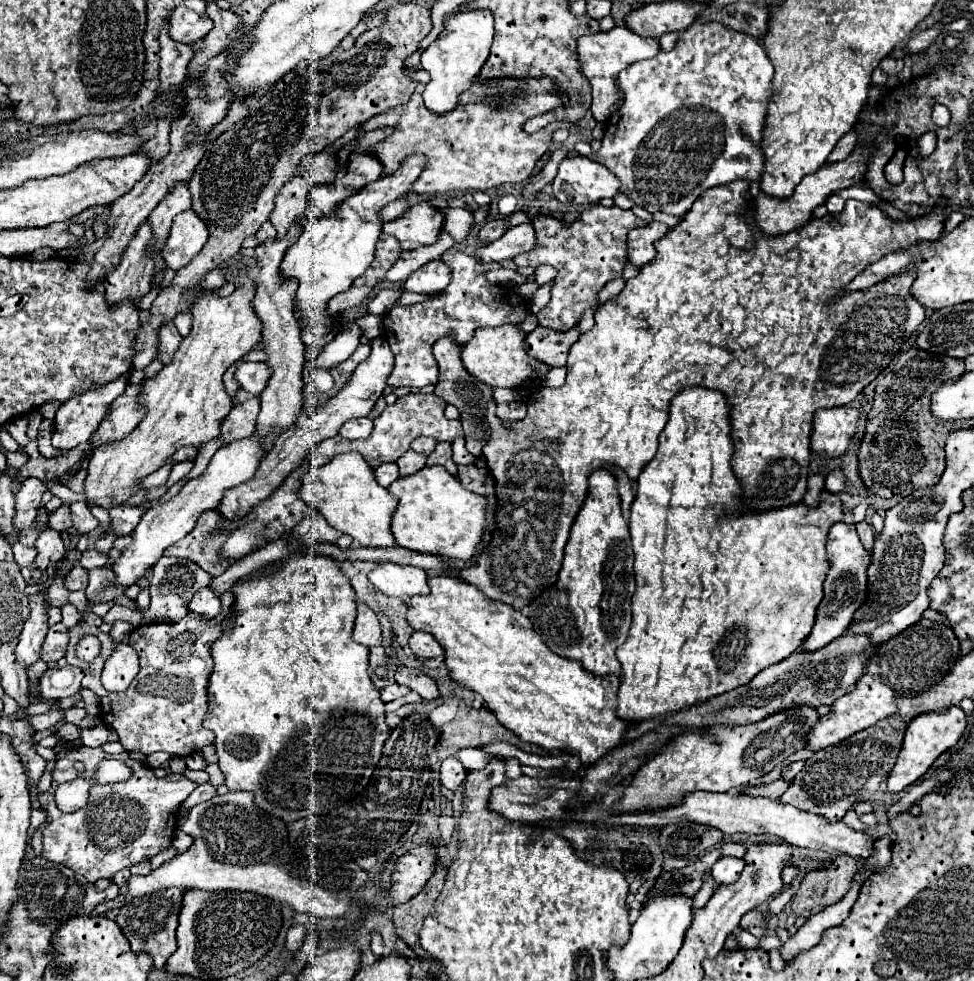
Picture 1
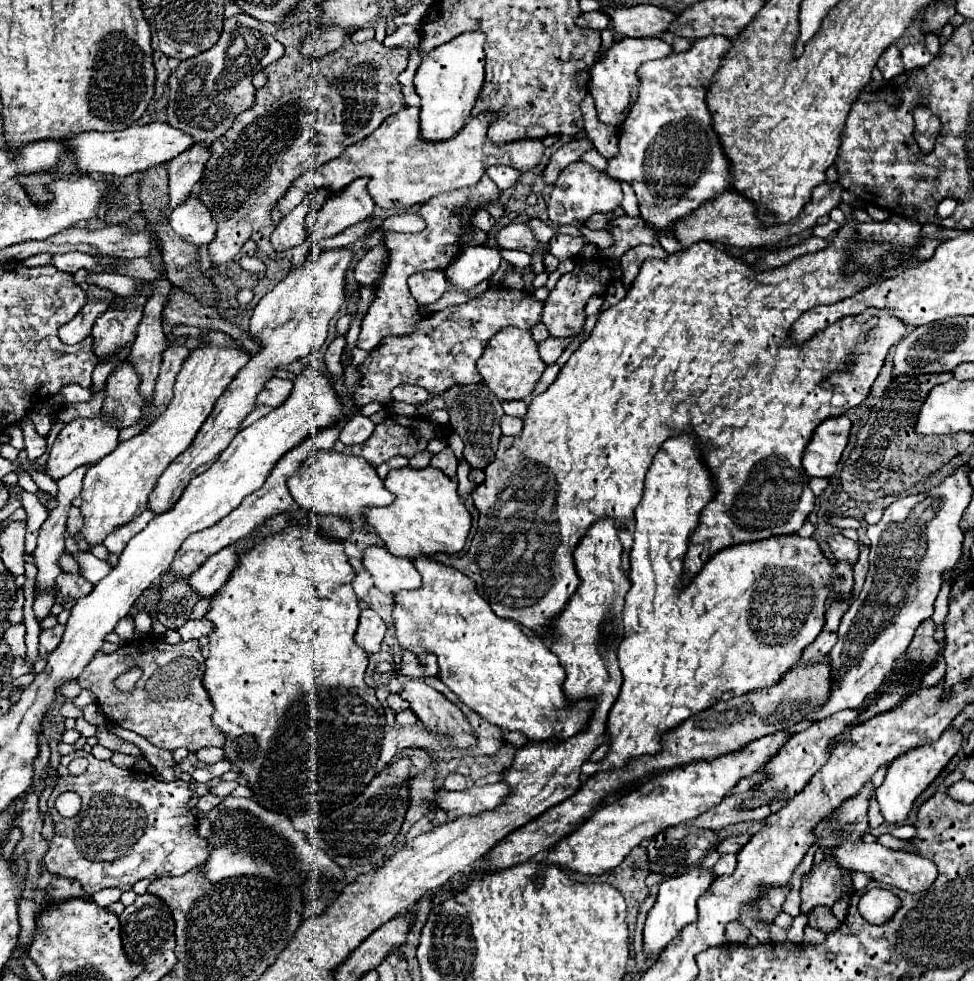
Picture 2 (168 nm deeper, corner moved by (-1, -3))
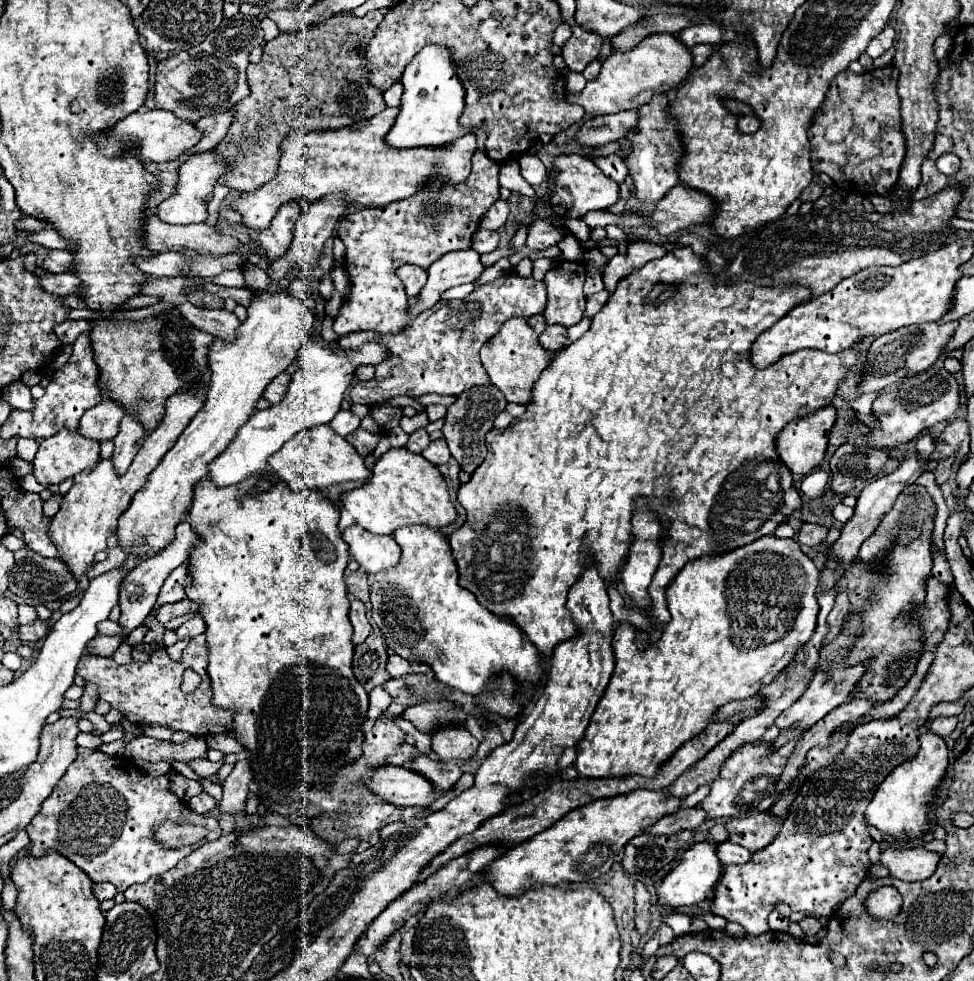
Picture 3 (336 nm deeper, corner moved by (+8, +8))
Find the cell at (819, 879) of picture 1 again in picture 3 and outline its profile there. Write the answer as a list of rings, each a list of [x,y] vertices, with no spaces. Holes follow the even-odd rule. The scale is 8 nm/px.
[[[807,916],[807,918],[803,918],[801,922],[799,922],[799,926],[801,926],[801,930],[805,932],[805,934],[817,934],[823,926],[821,926],[821,922],[819,922],[819,918],[815,918],[815,916]]]

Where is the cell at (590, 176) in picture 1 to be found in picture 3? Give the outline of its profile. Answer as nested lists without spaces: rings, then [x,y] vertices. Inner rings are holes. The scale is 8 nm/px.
[[[561,154],[553,160],[551,172],[553,172],[553,178],[551,178],[553,194],[551,194],[549,206],[559,218],[583,218],[587,212],[605,210],[619,200],[619,184],[607,178],[597,168],[597,164],[587,156]]]

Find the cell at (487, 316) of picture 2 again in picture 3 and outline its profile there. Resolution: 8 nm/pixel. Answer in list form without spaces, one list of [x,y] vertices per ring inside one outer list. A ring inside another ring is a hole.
[[[505,274],[495,282],[489,282],[477,290],[473,290],[463,300],[453,300],[443,304],[441,308],[421,312],[409,328],[399,334],[377,334],[377,332],[351,332],[339,338],[339,346],[345,352],[353,352],[353,346],[363,346],[369,338],[377,340],[387,348],[387,358],[375,366],[373,380],[357,382],[351,388],[351,400],[355,404],[383,404],[391,396],[407,394],[461,394],[463,390],[489,384],[485,368],[479,364],[479,348],[497,334],[499,326],[513,318],[523,316],[529,318],[533,314],[541,314],[545,310],[547,290],[543,282],[533,278],[521,278],[517,274]]]

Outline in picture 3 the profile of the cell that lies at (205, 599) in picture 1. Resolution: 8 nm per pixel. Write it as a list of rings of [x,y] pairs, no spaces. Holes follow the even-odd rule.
[[[195,616],[195,618],[191,618],[191,620],[187,620],[185,624],[181,624],[179,628],[177,628],[177,636],[179,638],[185,638],[185,636],[197,636],[197,634],[203,634],[205,632],[205,622],[203,622],[203,618],[201,616]]]

